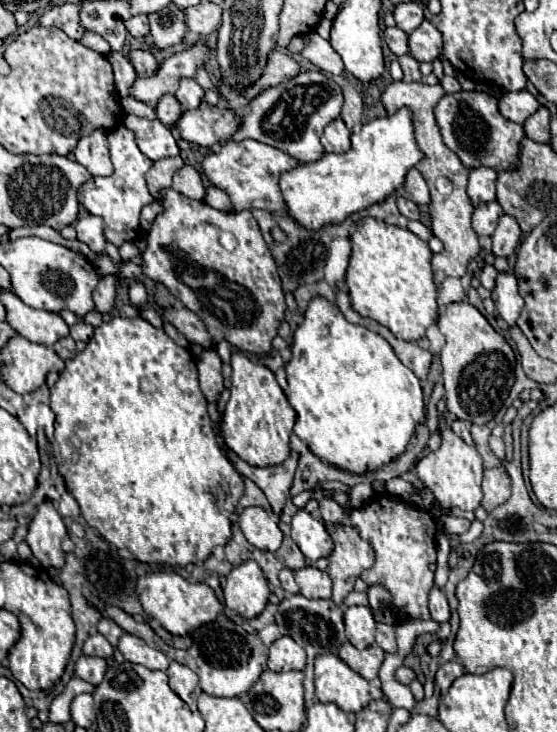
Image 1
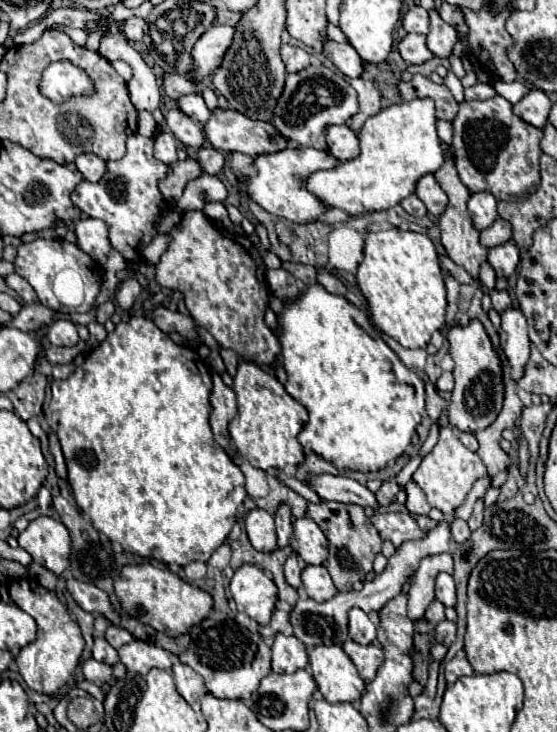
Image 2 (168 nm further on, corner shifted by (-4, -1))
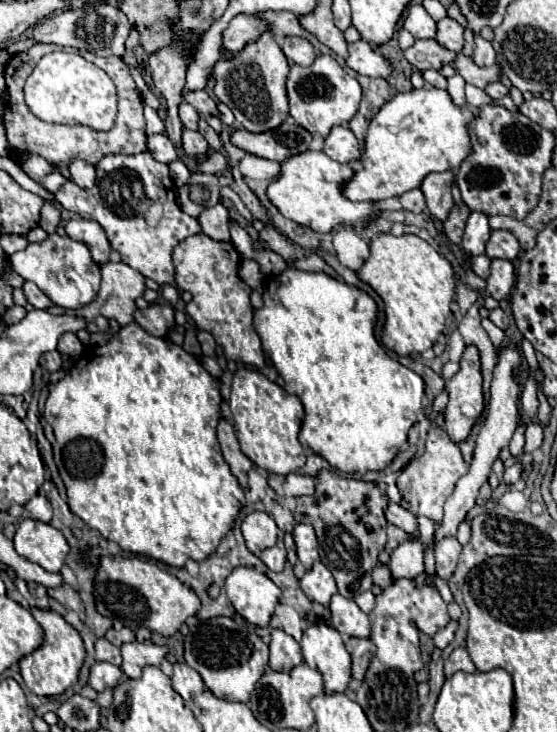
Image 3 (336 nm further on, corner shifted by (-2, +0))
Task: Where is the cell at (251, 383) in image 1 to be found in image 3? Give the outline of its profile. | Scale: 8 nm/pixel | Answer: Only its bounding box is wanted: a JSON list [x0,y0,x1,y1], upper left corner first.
[229,368,305,474]

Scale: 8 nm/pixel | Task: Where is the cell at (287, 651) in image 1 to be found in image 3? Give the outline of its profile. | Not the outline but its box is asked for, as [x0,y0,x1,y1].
[269,630,303,672]

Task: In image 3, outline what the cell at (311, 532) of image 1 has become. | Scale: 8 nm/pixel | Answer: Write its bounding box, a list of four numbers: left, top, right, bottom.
[293,524,319,570]

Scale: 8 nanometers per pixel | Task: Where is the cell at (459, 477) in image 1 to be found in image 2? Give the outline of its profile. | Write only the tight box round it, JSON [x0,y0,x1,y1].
[413,425,487,515]

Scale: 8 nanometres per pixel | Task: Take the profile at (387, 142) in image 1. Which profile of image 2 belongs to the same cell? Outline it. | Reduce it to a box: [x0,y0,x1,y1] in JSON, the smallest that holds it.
[305,99,443,217]

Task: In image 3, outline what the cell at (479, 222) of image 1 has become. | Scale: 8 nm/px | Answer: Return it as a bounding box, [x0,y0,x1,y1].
[487,230,519,260]

